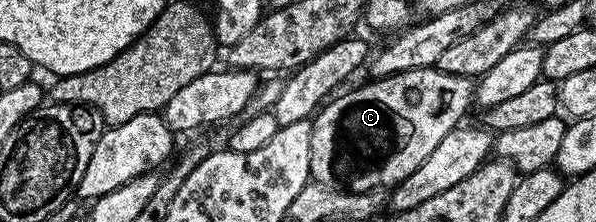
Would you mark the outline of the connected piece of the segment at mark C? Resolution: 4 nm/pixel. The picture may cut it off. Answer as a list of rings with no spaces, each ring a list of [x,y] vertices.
[[[438,67],[414,69],[413,71],[398,73],[392,77],[371,79],[368,82],[368,85],[359,85],[356,89],[349,90],[348,93],[340,92],[338,95],[332,96],[314,114],[311,121],[311,181],[314,184],[324,185],[330,189],[344,189],[346,193],[370,193],[373,189],[387,191],[400,185],[406,177],[413,175],[413,171],[417,171],[417,167],[421,167],[421,163],[425,163],[425,159],[429,159],[429,155],[437,148],[437,143],[441,143],[441,139],[445,139],[445,135],[449,135],[452,129],[462,122],[459,120],[466,115],[467,108],[472,108],[475,100],[476,82],[472,78],[454,77],[448,73],[443,73]]]

